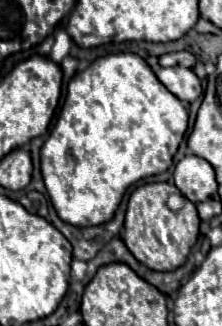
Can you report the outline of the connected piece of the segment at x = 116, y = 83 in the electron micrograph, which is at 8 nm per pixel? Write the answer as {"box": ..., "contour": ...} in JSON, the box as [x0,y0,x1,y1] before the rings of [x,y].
{"box":[41,54,185,228],"contour":[[[111,54],[97,58],[89,68],[71,78],[59,118],[41,148],[43,182],[59,218],[77,228],[109,222],[131,184],[161,174],[171,166],[185,132],[185,106],[157,80],[141,56]]]}

